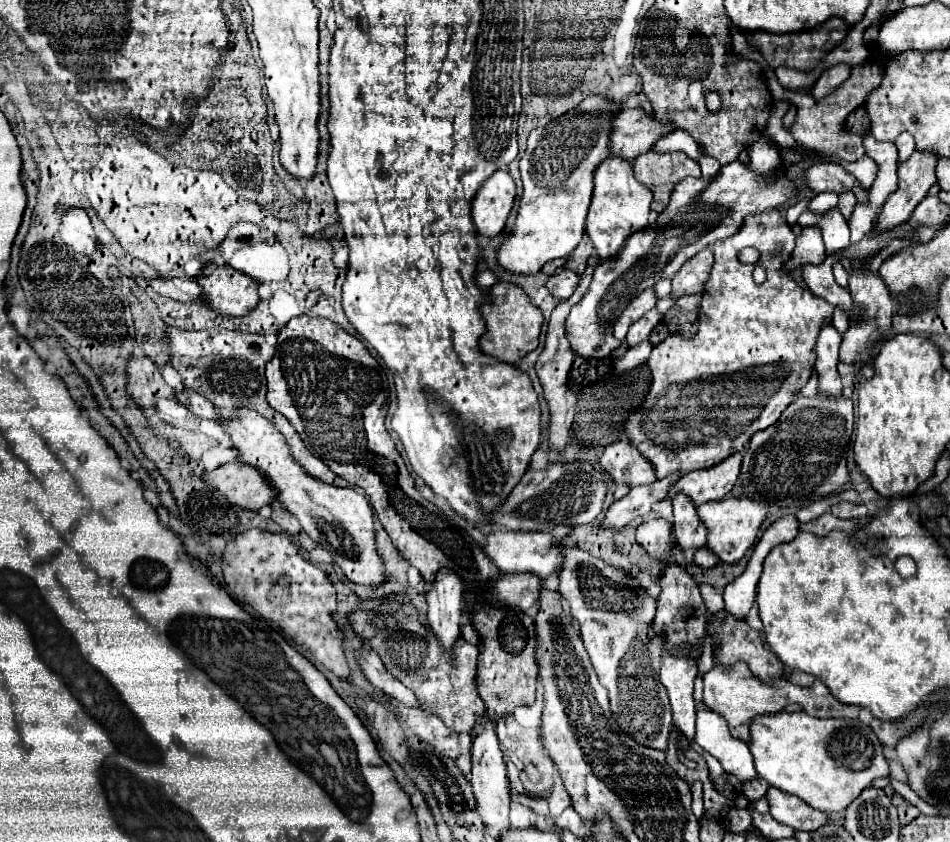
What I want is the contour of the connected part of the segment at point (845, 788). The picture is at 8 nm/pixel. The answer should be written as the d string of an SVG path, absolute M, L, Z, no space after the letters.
M779 712L773 716L759 716L755 718L755 724L751 724L749 750L755 758L755 768L759 770L759 778L767 780L769 786L799 796L809 806L827 814L845 810L865 788L871 786L875 778L889 776L889 764L885 760L879 738L861 720L847 720L847 718L821 720L809 716L807 712L793 712L793 714Z

